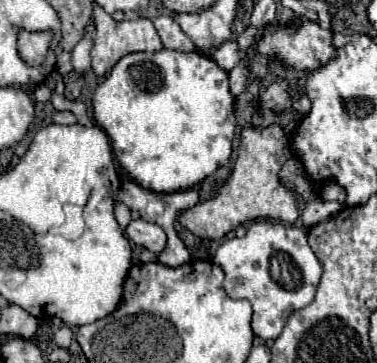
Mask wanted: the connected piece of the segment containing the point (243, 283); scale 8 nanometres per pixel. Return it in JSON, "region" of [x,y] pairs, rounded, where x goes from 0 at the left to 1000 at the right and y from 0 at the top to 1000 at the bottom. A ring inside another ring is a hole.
{"region":[[[716,606],[674,612],[647,656],[599,661],[568,700],[562,722],[589,733],[599,755],[599,810],[610,821],[663,826],[674,848],[668,909],[700,937],[737,931],[769,854],[796,854],[833,826],[854,760],[854,733],[817,678],[817,639],[801,623],[775,628]]]}

